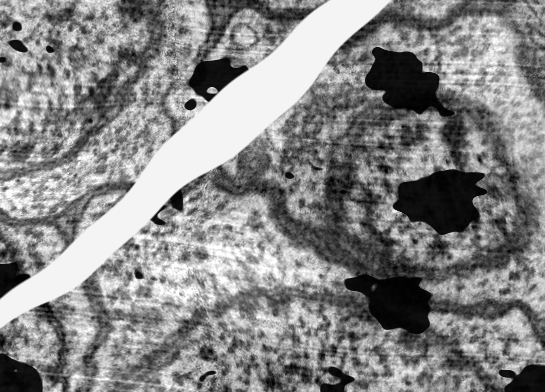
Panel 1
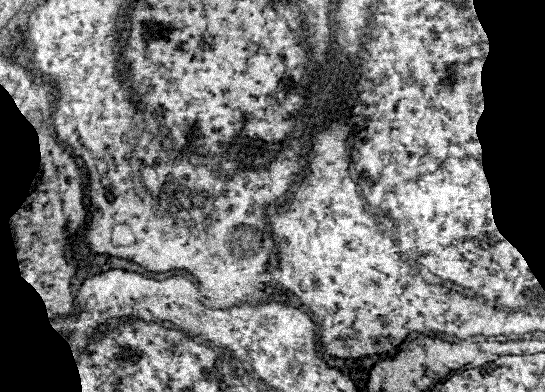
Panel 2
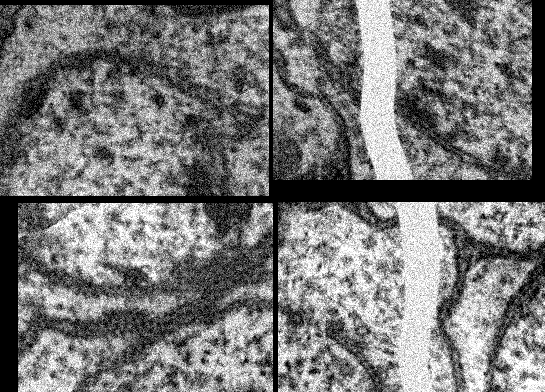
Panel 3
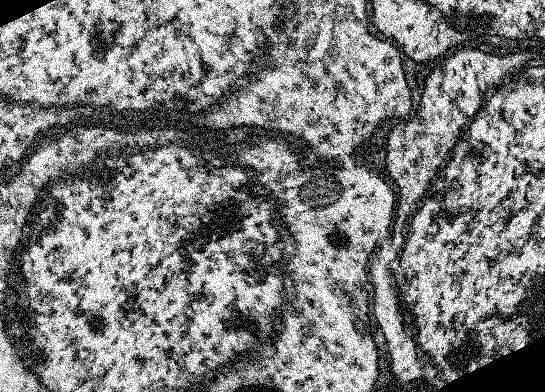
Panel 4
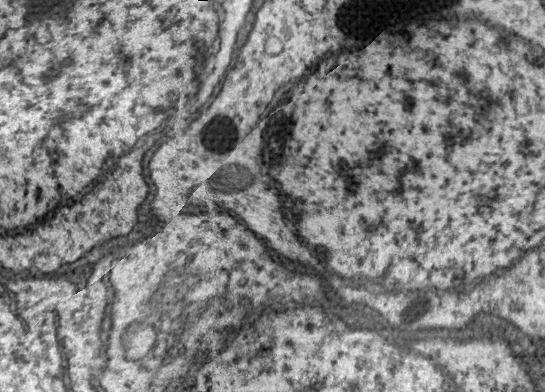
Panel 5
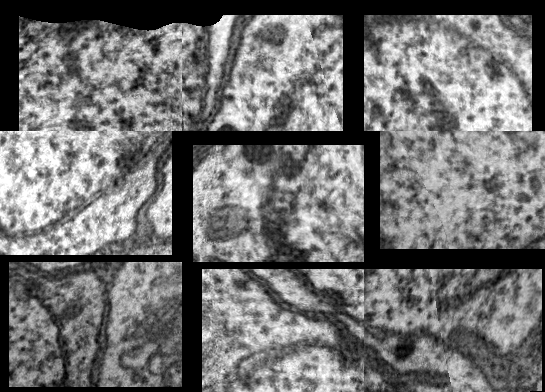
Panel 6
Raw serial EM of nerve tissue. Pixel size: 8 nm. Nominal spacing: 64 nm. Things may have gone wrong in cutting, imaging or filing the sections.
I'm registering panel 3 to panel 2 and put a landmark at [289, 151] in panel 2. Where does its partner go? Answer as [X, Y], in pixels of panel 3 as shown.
[228, 239]

